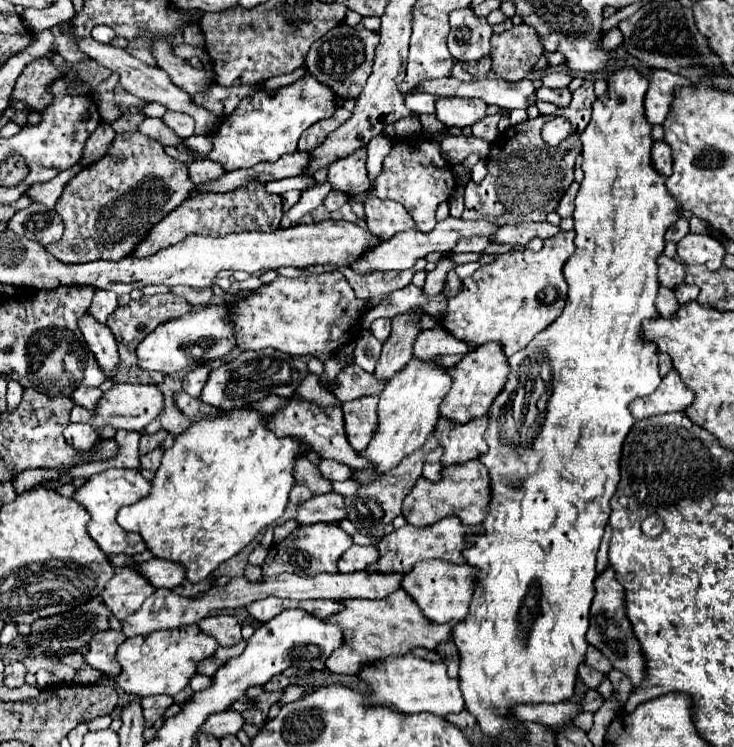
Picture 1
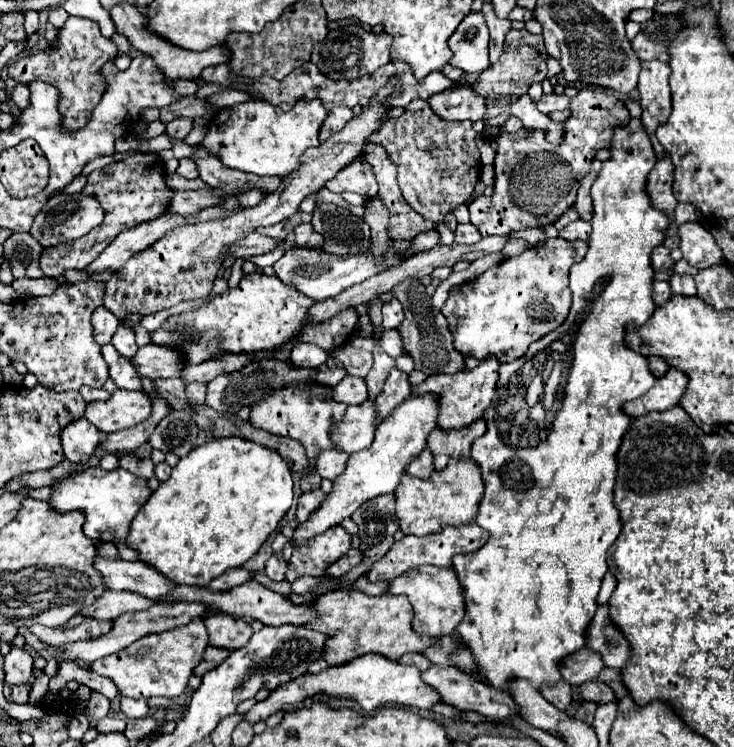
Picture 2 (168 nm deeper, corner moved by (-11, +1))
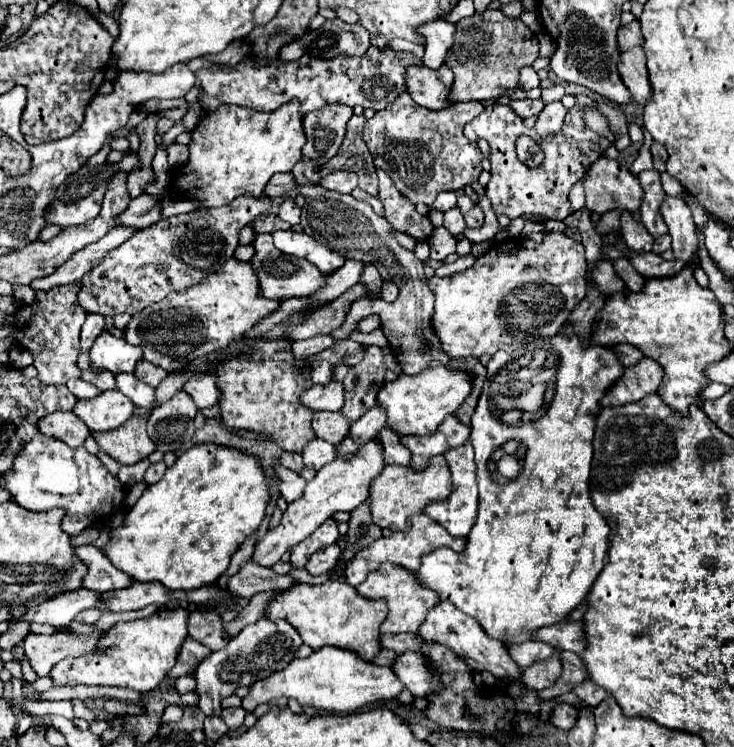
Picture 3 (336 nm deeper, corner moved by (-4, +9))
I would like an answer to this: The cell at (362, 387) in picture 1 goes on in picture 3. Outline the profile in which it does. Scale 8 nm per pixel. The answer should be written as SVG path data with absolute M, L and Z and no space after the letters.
M329 382L329 384L315 384L309 390L301 394L301 404L313 412L317 410L327 410L327 412L337 412L341 410L343 404L343 388L341 382Z

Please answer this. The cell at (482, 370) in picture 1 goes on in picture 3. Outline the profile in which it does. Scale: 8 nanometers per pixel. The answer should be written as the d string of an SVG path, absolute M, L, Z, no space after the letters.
M445 366L437 368L427 368L425 372L417 376L401 374L393 382L385 382L381 390L377 392L377 404L385 408L387 412L387 426L397 434L397 436L429 436L435 434L437 426L447 414L453 414L469 396L471 384L469 376L465 372L457 370L447 370Z

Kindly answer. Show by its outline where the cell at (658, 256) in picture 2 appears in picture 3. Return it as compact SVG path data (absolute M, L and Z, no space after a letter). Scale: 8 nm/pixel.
M629 212L621 214L621 234L627 246L633 248L635 252L649 252L653 246L653 238L645 230L645 226L637 222Z

